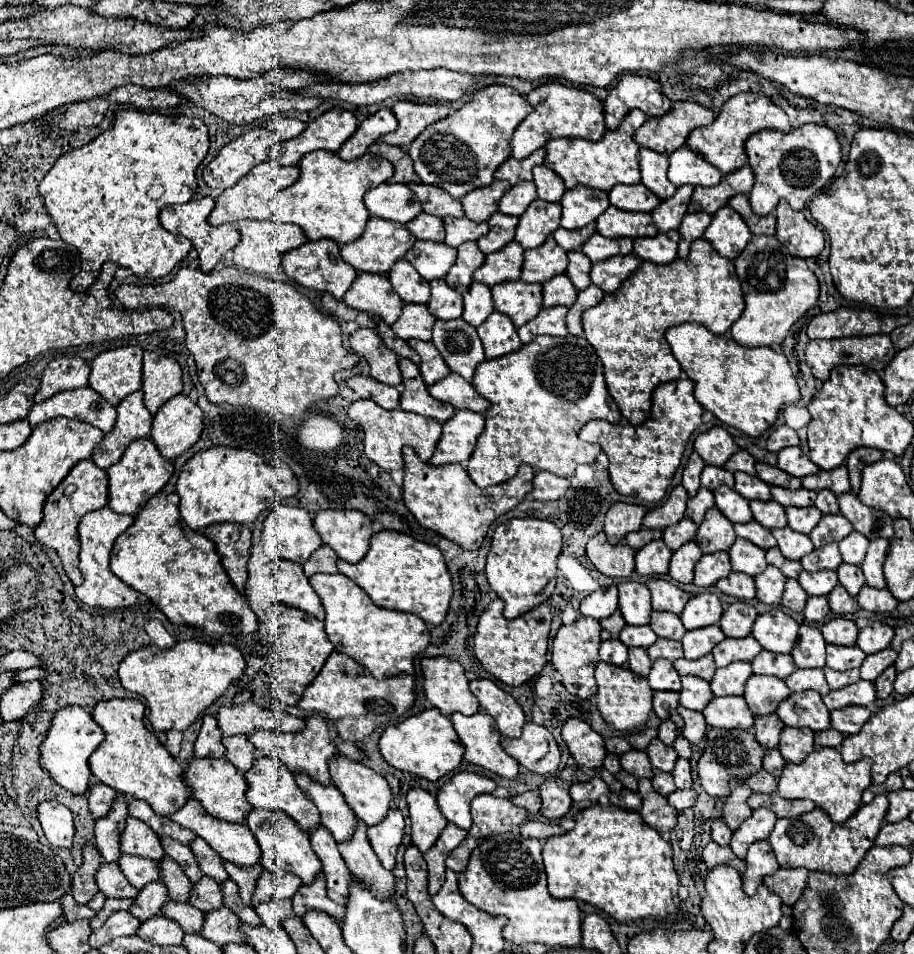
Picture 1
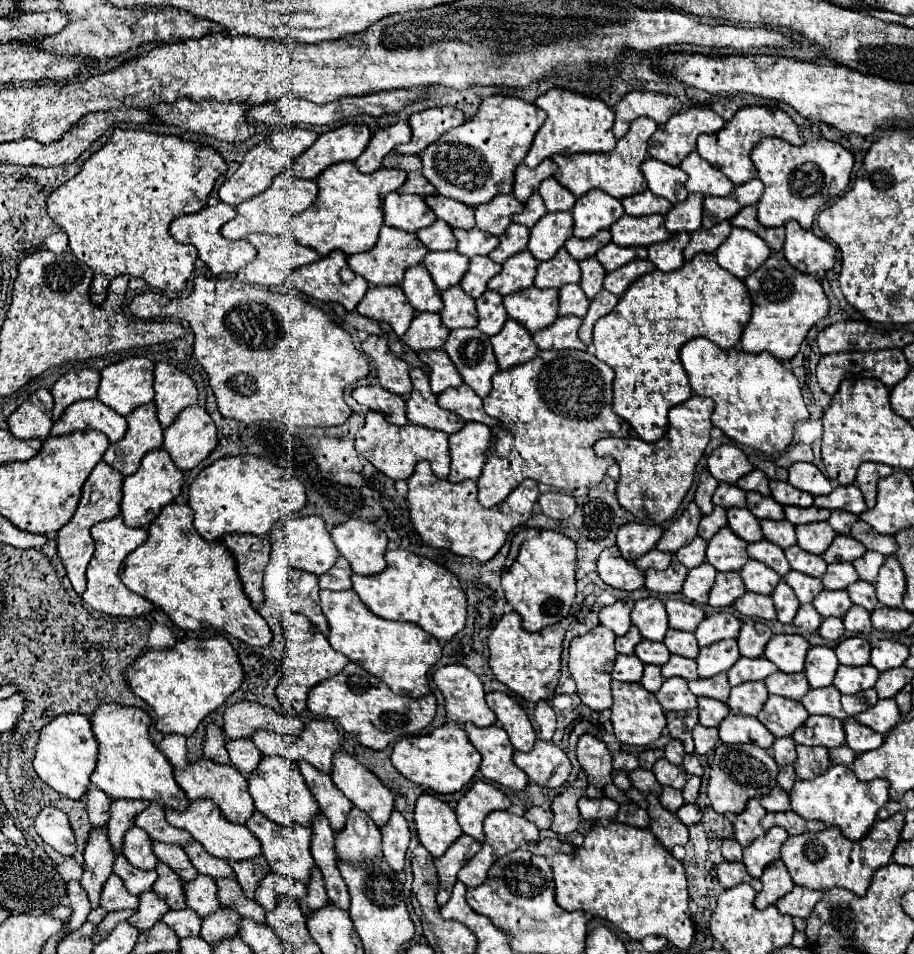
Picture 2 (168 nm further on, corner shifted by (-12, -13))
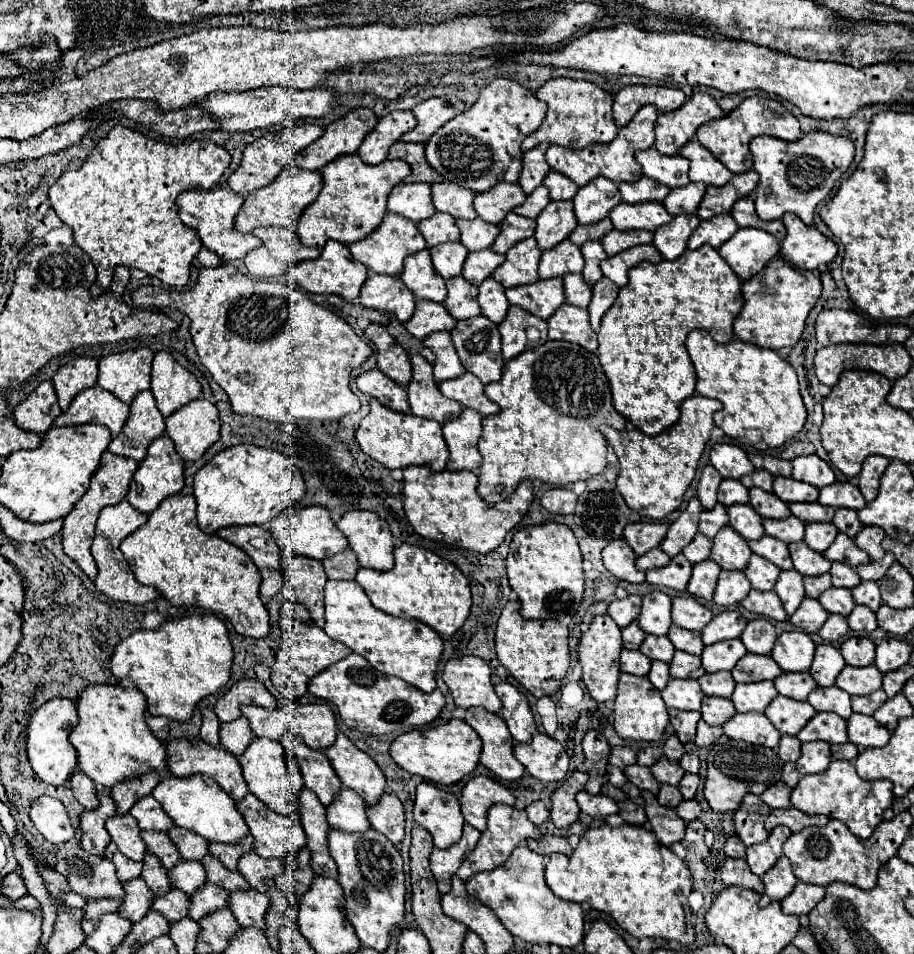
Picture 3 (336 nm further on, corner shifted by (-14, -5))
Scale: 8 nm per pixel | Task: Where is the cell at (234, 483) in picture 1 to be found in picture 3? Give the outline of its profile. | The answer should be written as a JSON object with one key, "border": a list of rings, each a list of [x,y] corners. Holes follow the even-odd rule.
{"border":[[[232,446],[218,452],[194,476],[194,496],[198,502],[198,526],[206,534],[234,524],[262,526],[284,508],[302,500],[306,488],[302,474],[282,452],[260,446]]]}

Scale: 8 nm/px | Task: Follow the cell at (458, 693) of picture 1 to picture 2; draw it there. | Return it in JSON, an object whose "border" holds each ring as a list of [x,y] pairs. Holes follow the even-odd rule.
{"border":[[[444,666],[434,672],[434,684],[442,692],[446,700],[446,716],[456,724],[472,722],[474,726],[490,726],[496,722],[494,712],[488,708],[484,700],[484,688],[480,678],[460,666]]]}

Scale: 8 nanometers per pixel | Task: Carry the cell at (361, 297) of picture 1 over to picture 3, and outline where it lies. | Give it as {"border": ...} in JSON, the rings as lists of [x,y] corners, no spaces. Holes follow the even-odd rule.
{"border":[[[370,274],[360,290],[360,304],[380,312],[392,312],[400,322],[408,322],[414,314],[416,300],[398,276]]]}

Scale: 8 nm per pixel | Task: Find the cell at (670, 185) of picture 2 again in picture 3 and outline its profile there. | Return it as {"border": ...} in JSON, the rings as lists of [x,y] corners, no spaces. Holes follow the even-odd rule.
{"border":[[[656,148],[638,150],[636,152],[638,164],[644,168],[644,174],[668,188],[686,186],[688,180],[688,160],[682,156],[664,156]]]}

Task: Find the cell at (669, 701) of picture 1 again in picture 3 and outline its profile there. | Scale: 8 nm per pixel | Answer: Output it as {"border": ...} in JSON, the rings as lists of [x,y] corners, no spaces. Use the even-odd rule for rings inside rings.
{"border":[[[668,710],[670,714],[670,724],[674,726],[676,736],[680,738],[682,744],[692,742],[696,736],[696,724],[700,720],[700,712],[682,712],[682,710]]]}

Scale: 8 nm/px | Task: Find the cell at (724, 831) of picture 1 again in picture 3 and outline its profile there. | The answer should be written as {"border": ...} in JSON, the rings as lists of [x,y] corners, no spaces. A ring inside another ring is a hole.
{"border":[[[736,834],[726,840],[724,852],[726,852],[726,856],[730,856],[730,858],[746,858],[746,846],[744,846],[744,842],[742,842]]]}

